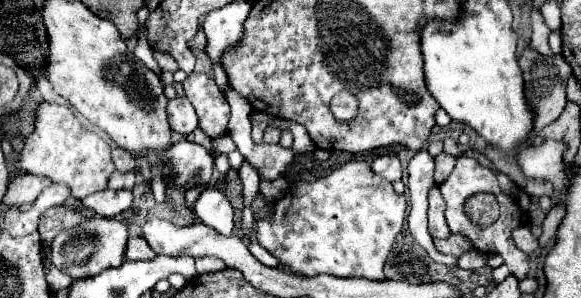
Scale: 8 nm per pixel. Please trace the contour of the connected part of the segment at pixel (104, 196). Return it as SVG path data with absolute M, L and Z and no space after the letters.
M100 190L92 196L86 196L82 204L90 210L94 210L98 216L118 216L132 204L132 192L130 190Z

